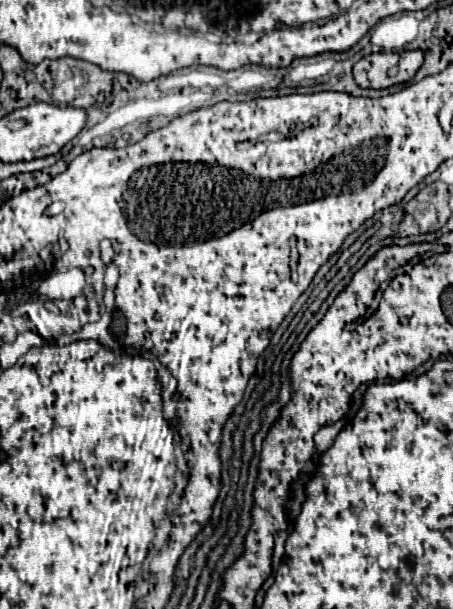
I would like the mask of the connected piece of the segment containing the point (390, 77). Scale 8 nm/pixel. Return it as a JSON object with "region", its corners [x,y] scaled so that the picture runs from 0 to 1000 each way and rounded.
{"region":[[[832,85],[797,95],[779,108],[784,135],[797,144],[859,144],[872,138],[903,135],[934,105],[934,85]]]}

